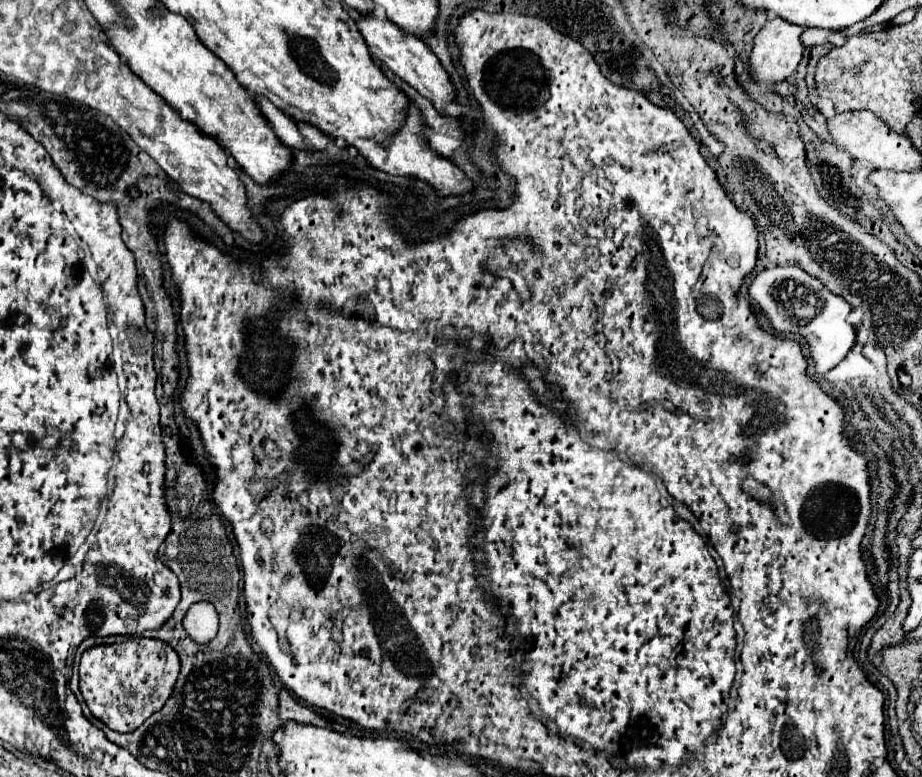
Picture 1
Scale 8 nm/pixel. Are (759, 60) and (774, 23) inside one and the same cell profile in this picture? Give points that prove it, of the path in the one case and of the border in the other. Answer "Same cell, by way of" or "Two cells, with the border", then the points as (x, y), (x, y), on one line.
Same cell, by way of (768, 42)

